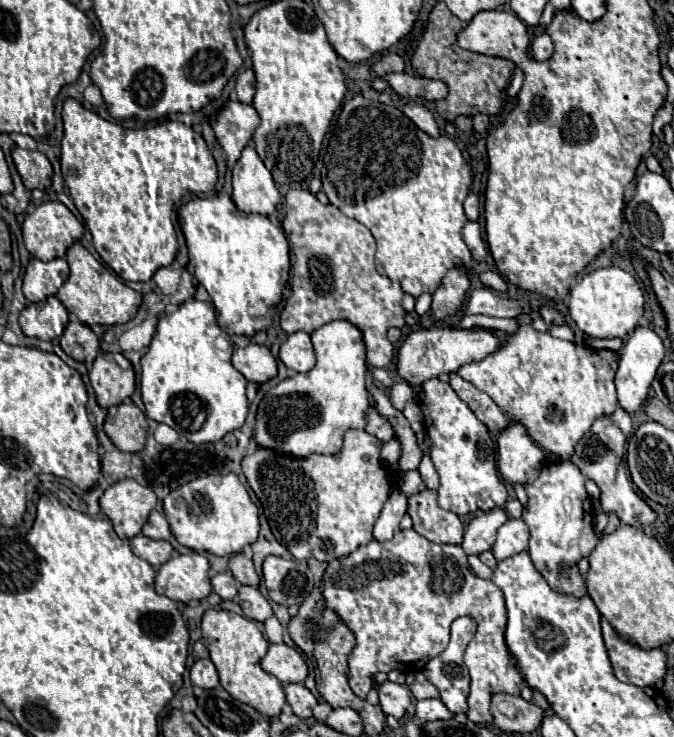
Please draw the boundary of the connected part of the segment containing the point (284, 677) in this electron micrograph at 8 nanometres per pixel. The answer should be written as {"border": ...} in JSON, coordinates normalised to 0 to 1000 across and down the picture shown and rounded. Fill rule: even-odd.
{"border":[[[399,874],[399,882],[387,896],[387,906],[420,928],[450,925],[458,915],[450,890],[426,874]]]}

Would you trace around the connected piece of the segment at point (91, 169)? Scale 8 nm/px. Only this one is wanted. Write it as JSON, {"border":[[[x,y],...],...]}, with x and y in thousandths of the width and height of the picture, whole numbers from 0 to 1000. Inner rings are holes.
{"border":[[[99,133],[93,168],[93,242],[138,320],[141,339],[182,380],[218,383],[233,364],[251,361],[266,342],[254,301],[260,277],[289,261],[316,261],[322,247],[319,214],[298,183],[272,166],[248,163],[194,176],[165,168]]]}

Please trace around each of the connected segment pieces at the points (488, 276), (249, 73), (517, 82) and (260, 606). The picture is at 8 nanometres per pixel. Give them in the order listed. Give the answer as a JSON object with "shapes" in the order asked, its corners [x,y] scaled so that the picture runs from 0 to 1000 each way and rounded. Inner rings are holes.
{"shapes":[[[[717,369],[717,372],[711,372],[711,377],[714,377],[714,383],[720,383],[726,391],[731,391],[737,396],[752,396],[755,393],[755,385],[737,369]]],[[[364,95],[355,100],[352,106],[352,130],[358,138],[364,141],[372,141],[375,138],[375,128],[378,128],[378,103],[375,103],[375,95]]],[[[764,88],[761,106],[752,121],[752,128],[758,133],[764,133],[767,130],[767,128],[776,114],[776,107],[777,107],[776,98],[773,96],[773,94],[769,90]]],[[[375,795],[355,798],[355,822],[361,825],[361,833],[372,841],[393,844],[396,839],[405,836],[405,828],[396,811],[384,803],[384,798],[375,798]]]]}

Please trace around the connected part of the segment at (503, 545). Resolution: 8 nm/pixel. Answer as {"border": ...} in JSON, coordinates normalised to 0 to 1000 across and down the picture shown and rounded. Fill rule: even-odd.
{"border":[[[755,703],[737,722],[737,735],[731,741],[731,752],[737,760],[749,760],[755,754],[764,754],[782,744],[785,722],[782,711],[767,703]]]}

